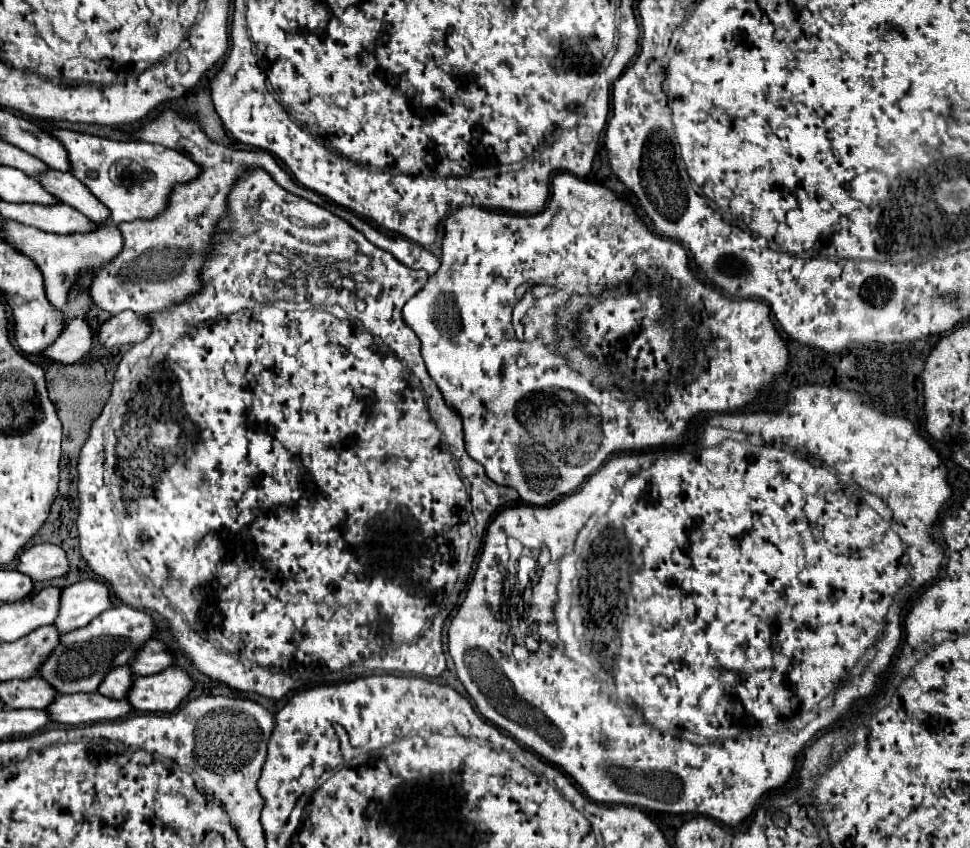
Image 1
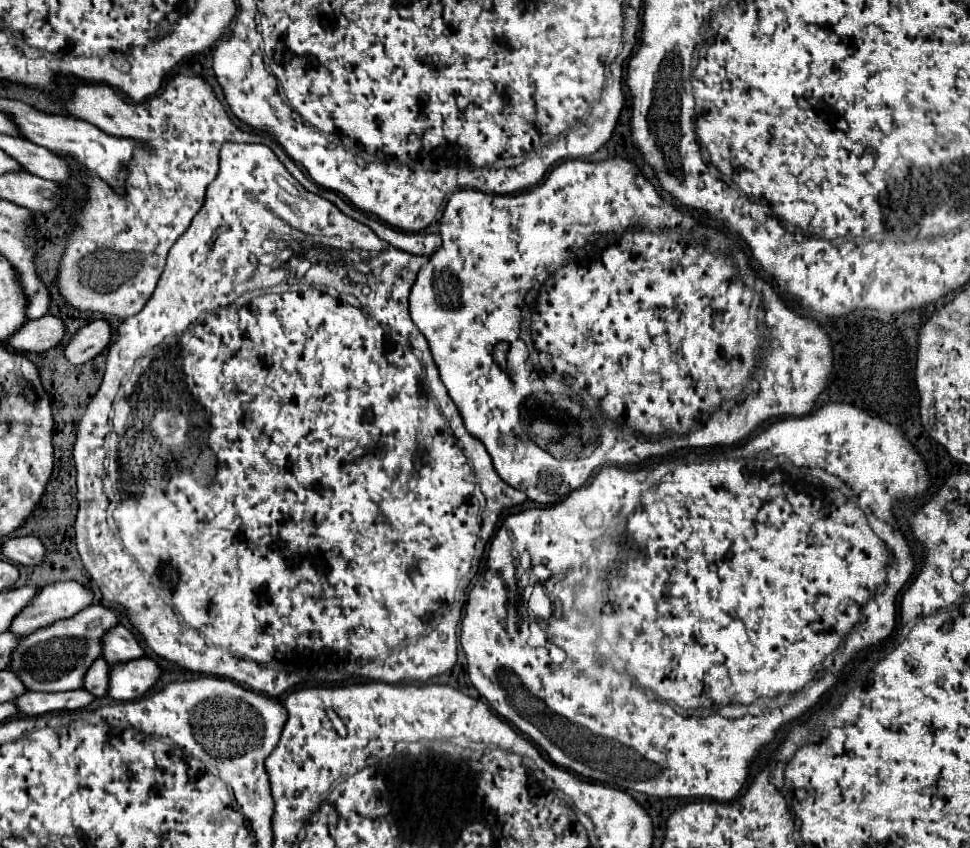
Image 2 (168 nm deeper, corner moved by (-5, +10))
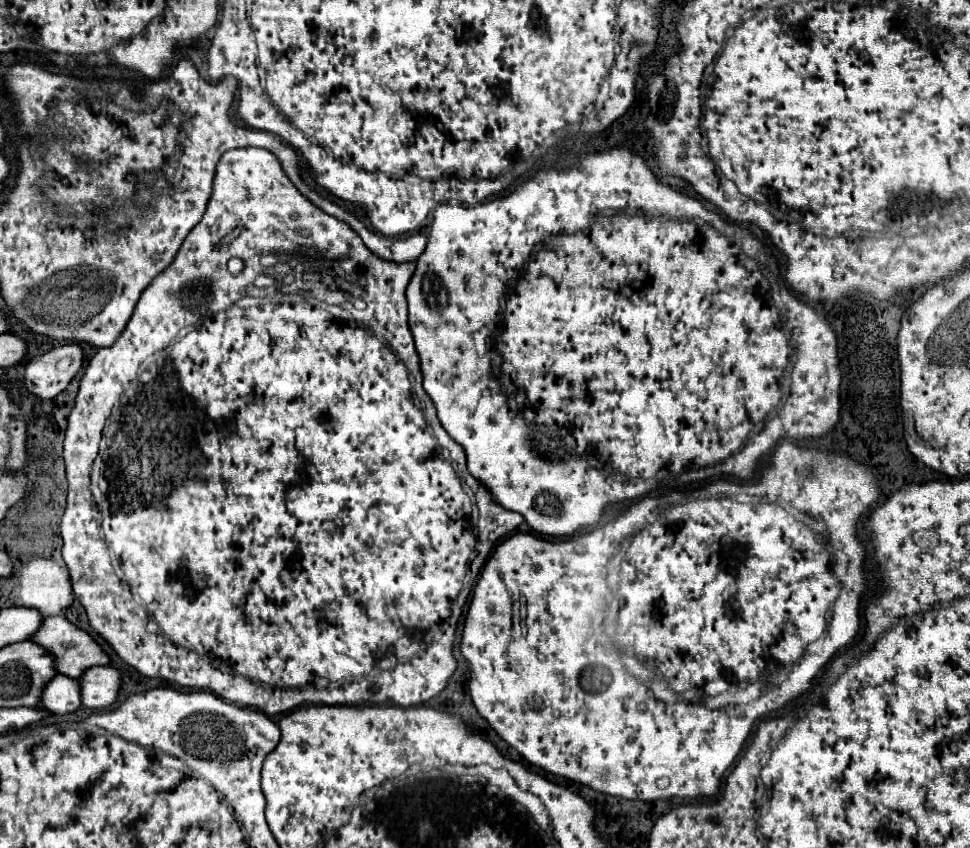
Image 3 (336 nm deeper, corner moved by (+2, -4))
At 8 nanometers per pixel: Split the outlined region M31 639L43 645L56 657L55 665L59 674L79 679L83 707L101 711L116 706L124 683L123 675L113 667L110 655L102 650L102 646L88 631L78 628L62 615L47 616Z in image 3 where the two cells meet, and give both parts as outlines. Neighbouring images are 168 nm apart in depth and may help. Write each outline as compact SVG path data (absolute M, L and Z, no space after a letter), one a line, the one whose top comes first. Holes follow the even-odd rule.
M62 615L47 616L40 628L36 631L31 639L36 641L37 644L43 645L48 649L54 657L56 657L55 665L59 674L69 676L69 678L76 678L83 676L88 668L96 666L109 666L111 665L110 655L102 650L102 646L96 642L93 635L88 631L78 628L71 621Z
M113 665L88 668L79 677L83 707L101 711L116 706L122 689L123 675Z

